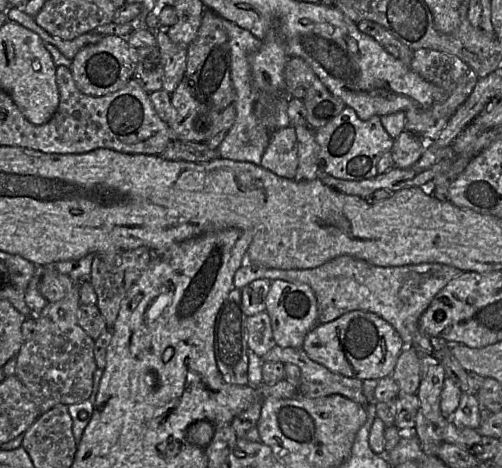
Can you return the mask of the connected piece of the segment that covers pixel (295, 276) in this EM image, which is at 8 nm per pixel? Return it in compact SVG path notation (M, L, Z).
M341 255L312 269L270 269L244 263L235 272L233 284L239 290L257 279L307 284L317 299L317 324L331 322L350 311L368 311L389 323L400 336L404 347L409 347L412 346L413 333L419 330L419 318L433 298L452 279L463 273L456 267L441 263L379 267L349 255Z

